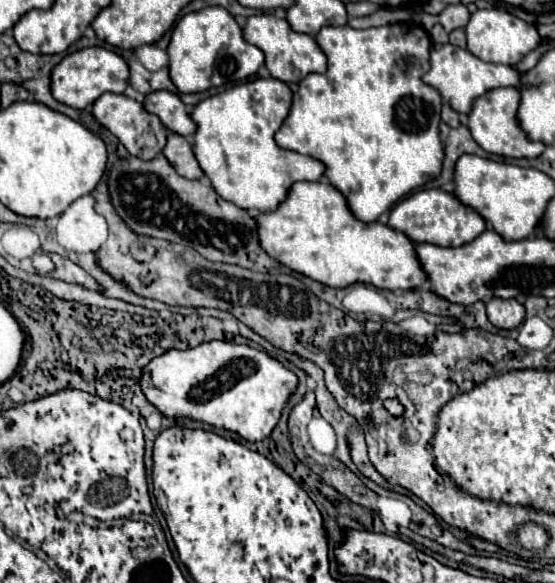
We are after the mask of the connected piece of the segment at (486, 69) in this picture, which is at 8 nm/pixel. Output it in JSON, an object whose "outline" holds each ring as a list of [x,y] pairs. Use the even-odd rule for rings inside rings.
{"outline":[[[450,43],[432,47],[430,65],[432,65],[432,69],[422,77],[424,83],[438,89],[440,95],[452,105],[452,109],[462,115],[468,115],[472,111],[472,101],[476,101],[476,97],[488,93],[488,89],[498,89],[498,87],[520,89],[522,87],[522,73],[518,69],[514,69],[510,65],[482,61],[476,55],[472,55],[468,49],[460,49]]]}

